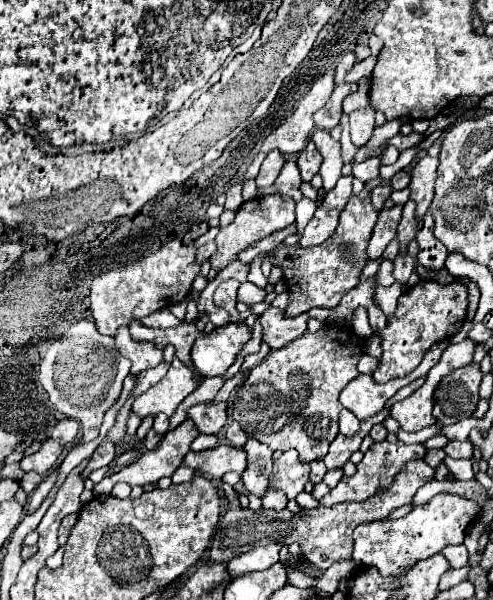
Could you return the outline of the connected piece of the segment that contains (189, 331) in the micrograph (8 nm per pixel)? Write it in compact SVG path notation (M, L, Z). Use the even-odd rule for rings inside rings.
M132 321L130 323L130 335L134 341L148 341L154 343L158 349L166 349L166 345L174 345L176 347L176 357L182 363L188 363L188 367L194 369L196 379L204 379L204 375L194 367L192 357L190 357L190 349L194 345L194 341L198 337L206 337L208 333L202 333L196 329L194 323L186 323L180 321L180 325L172 327L172 329L154 329L154 327L146 327L140 321Z

